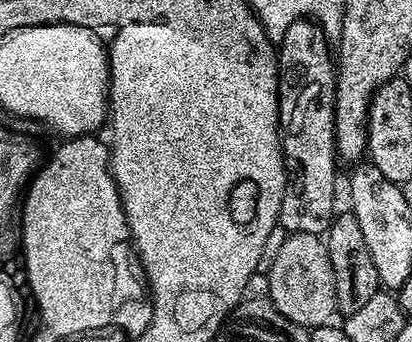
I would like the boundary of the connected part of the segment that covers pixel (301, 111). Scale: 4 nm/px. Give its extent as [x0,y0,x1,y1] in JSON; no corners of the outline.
[278,19,337,236]

